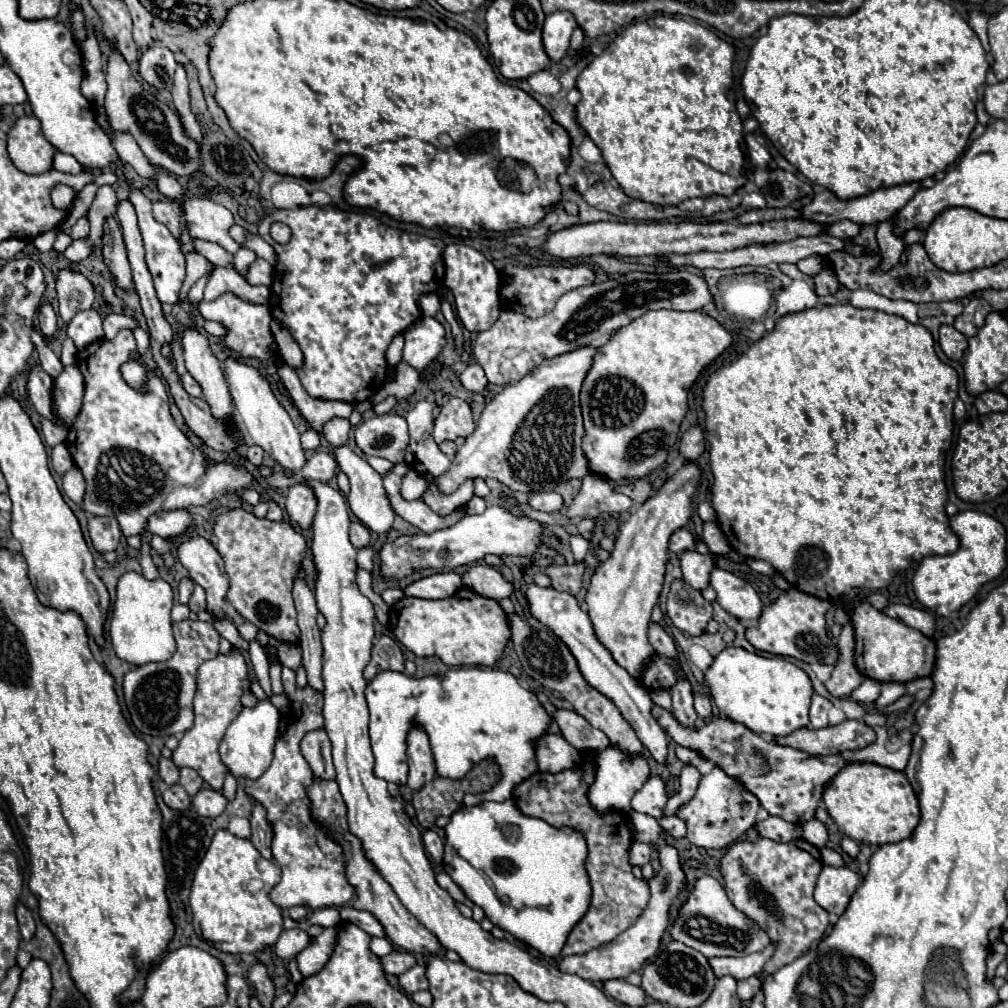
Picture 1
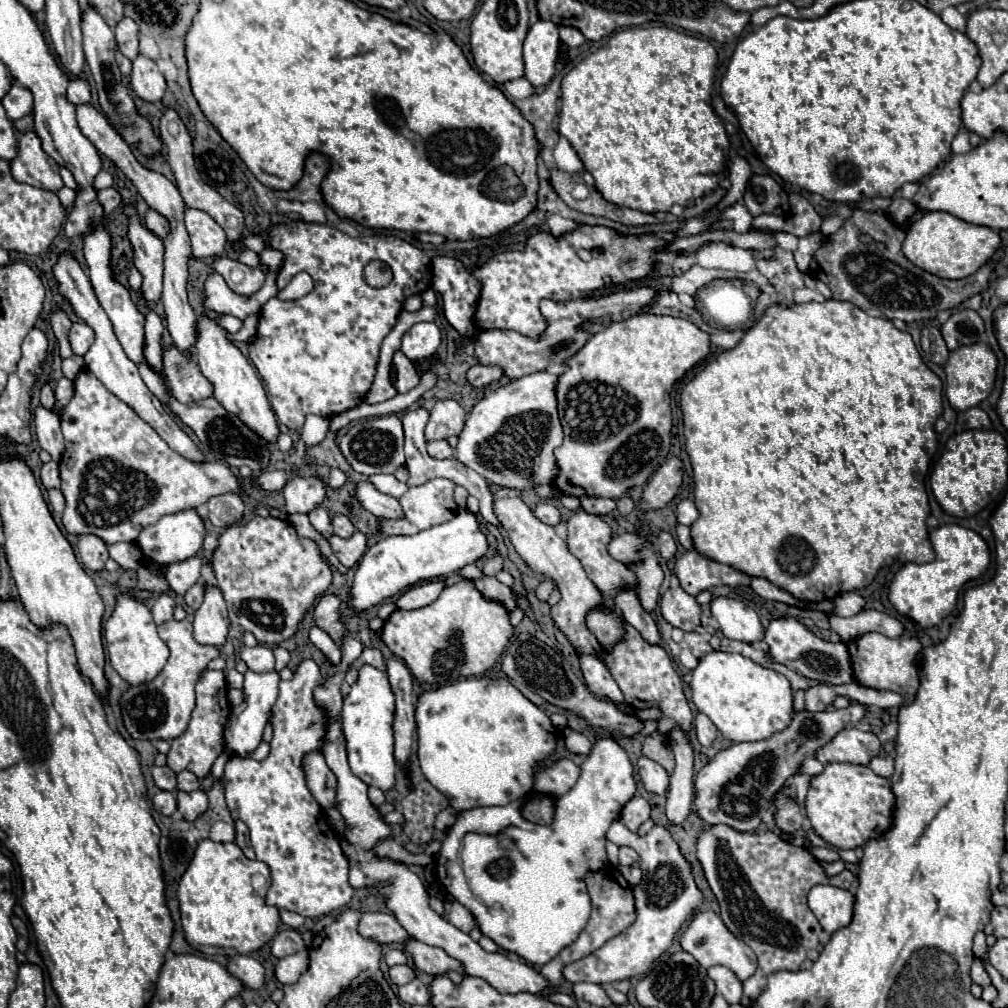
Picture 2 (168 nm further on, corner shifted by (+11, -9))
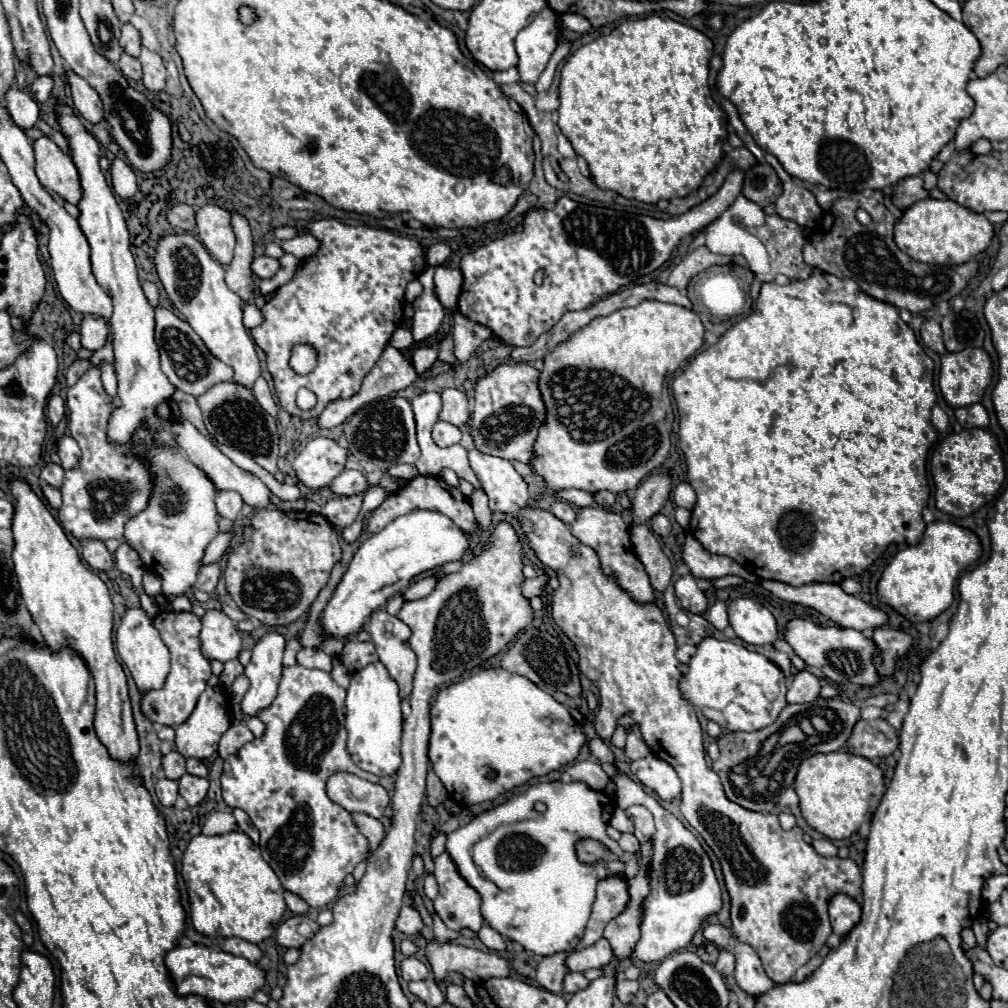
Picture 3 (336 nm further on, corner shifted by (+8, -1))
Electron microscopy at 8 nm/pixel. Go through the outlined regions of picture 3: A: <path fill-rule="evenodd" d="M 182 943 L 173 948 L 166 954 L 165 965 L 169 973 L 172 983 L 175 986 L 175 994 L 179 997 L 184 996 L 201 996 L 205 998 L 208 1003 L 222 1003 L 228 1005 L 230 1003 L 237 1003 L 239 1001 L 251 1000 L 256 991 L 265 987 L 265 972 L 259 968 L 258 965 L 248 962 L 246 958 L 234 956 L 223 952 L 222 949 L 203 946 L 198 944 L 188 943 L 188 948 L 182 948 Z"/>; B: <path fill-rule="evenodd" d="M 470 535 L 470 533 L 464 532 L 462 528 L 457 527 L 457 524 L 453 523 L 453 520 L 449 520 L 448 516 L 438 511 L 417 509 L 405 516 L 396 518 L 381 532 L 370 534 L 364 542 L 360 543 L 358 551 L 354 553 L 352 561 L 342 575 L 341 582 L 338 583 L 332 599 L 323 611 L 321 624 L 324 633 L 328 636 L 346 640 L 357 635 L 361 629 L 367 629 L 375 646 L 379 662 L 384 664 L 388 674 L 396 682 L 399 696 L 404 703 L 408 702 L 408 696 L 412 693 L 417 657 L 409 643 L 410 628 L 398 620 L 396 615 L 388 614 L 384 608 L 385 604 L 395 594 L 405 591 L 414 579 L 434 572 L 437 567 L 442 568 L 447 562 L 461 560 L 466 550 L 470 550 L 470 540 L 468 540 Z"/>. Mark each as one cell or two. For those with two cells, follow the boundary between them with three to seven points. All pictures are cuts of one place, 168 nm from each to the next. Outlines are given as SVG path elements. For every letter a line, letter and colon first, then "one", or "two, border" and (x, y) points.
A: one
B: two, border (383, 608), (380, 607), (368, 618), (365, 623), (366, 627)

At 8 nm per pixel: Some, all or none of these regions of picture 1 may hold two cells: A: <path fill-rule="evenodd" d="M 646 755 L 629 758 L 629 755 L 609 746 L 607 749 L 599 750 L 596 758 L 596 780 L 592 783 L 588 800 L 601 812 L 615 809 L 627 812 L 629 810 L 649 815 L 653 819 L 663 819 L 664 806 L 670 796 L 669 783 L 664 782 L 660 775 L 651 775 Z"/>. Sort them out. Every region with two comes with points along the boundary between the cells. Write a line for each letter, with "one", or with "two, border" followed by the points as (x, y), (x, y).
A: two, border (650, 774), (631, 796), (631, 809)

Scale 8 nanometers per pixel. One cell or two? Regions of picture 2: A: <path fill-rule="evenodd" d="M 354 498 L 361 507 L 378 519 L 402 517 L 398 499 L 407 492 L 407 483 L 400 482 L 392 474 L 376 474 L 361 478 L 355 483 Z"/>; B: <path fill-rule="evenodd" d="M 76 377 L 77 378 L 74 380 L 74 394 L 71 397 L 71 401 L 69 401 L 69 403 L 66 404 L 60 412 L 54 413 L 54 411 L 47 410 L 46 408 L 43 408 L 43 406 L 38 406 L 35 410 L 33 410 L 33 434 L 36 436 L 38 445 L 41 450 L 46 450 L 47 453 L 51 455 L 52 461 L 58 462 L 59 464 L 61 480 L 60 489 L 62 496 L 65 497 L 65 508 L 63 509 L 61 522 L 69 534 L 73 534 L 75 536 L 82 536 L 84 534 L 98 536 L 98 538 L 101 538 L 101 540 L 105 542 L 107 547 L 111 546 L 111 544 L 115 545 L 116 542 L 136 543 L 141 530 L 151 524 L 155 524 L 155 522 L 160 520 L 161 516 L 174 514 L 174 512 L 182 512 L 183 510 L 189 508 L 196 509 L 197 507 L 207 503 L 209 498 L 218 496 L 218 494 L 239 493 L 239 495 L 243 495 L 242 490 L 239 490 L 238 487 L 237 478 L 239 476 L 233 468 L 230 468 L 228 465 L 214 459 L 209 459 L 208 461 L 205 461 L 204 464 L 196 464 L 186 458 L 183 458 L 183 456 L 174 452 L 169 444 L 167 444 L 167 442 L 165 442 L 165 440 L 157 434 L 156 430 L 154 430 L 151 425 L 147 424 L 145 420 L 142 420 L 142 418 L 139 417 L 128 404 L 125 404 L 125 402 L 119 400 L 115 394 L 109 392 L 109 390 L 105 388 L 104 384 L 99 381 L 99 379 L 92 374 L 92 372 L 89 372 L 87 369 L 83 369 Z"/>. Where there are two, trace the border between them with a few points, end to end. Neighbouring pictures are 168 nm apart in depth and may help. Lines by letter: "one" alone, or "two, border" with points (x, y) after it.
A: two, border (368, 478), (380, 491), (397, 499)
B: two, border (58, 413), (59, 426), (64, 440), (64, 451), (58, 462)

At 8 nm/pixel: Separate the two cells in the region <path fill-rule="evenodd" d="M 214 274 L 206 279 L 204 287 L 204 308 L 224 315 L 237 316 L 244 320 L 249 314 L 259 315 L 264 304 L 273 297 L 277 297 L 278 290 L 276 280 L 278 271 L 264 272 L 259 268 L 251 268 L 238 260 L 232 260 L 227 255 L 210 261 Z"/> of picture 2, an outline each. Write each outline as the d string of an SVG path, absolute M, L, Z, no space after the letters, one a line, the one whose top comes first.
M227 255L212 259L211 267L216 274L223 277L229 288L238 296L249 297L263 287L266 272L259 268L251 268Z
M268 271L265 283L255 294L249 297L235 294L222 276L211 274L206 279L204 287L204 308L224 315L237 316L244 320L249 314L259 315L264 304L273 297L277 297L276 280L278 271Z

